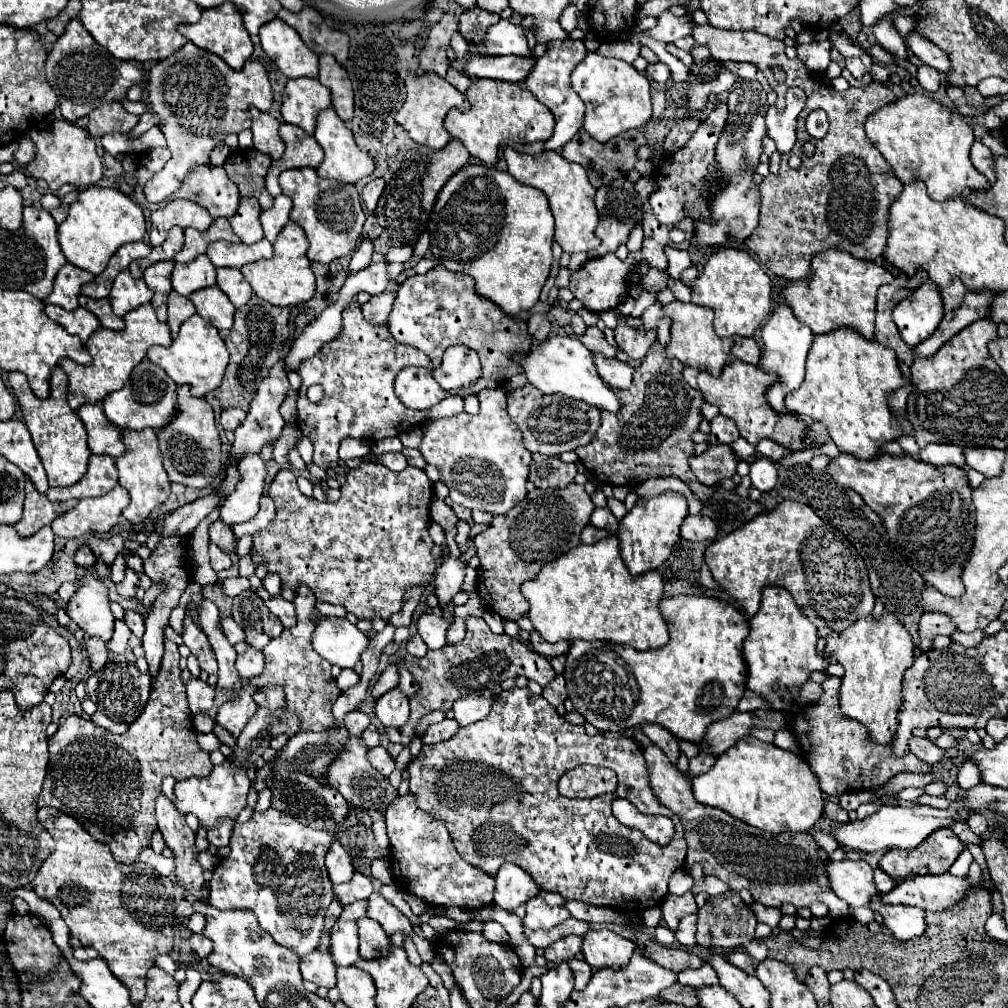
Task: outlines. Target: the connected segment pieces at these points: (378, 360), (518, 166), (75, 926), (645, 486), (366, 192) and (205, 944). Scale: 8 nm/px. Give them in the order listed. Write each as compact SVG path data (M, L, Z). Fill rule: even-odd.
M359 306L347 308L343 312L343 332L327 346L319 350L313 358L305 360L297 374L303 380L297 400L297 418L303 436L307 436L313 446L313 462L327 470L339 460L339 442L347 434L365 434L369 440L383 440L399 436L423 420L449 418L463 412L463 396L451 394L429 410L405 408L393 392L395 374L407 366L423 366L431 370L431 360L427 354L415 350L413 346L399 344L387 328L371 328ZM311 384L323 386L321 402L313 404L307 398L307 388Z
M505 146L503 158L507 160L507 172L517 182L545 192L555 216L555 240L559 242L563 252L589 252L599 246L599 238L595 236L595 228L599 222L599 214L595 208L595 188L591 186L581 164L567 162L559 152L541 152L529 156L513 150L511 146Z
M39 808L37 812L39 822L49 830L49 834L55 840L55 850L49 854L49 858L41 864L35 880L33 890L39 898L49 900L67 922L71 934L79 938L83 946L91 946L99 952L101 958L107 960L111 972L117 980L121 980L129 992L131 1002L139 1004L145 996L145 976L147 970L153 966L157 954L169 954L173 950L175 942L175 886L167 876L159 876L153 868L147 868L147 864L119 864L113 860L111 850L89 836L89 832L77 822L71 820L71 816L55 810L55 808Z
M675 476L649 478L649 480L645 480L643 484L639 484L639 486L635 488L635 492L637 492L639 498L651 498L651 496L657 496L657 494L661 494L661 492L665 492L665 490L675 490L675 492L683 494L683 496L687 498L687 502L689 502L689 514L699 514L701 502L695 498L695 494L691 492L691 488L689 488L683 480L679 480L679 478L675 478Z
M375 178L375 180L371 180L369 184L363 186L363 190L361 190L361 200L363 200L363 204L365 204L367 210L375 210L377 200L379 200L383 188L385 188L385 180L383 180L383 178Z
M191 934L189 942L191 942L193 952L197 952L201 958L207 958L213 950L213 942L205 934Z

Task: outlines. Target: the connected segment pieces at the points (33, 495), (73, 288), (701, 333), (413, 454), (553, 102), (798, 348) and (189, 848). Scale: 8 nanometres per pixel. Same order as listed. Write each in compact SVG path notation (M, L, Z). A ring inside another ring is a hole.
M25 478L25 510L23 518L15 524L19 536L31 536L39 528L51 524L59 514L77 506L77 500L51 502L45 494L39 494L29 478Z
M65 264L55 278L55 288L53 292L45 298L47 304L55 304L61 306L65 310L75 310L79 306L79 294L81 294L81 286L91 282L95 276L73 266L73 264Z
M671 302L665 306L665 314L673 320L671 322L671 340L665 346L667 354L671 358L677 358L681 364L685 366L693 366L693 368L703 368L713 376L719 376L723 366L731 360L731 344L733 338L719 338L713 332L713 310L707 306L699 306L699 304L685 304L685 302Z
M403 448L401 452L405 454L405 458L407 458L407 462L409 462L411 466L417 466L417 468L421 468L421 470L427 466L427 462L425 462L425 458L423 458L423 454L421 454L419 450L415 450L415 448Z
M579 40L569 42L551 42L547 44L547 52L537 60L535 68L531 70L529 78L525 80L525 86L543 102L555 116L555 132L551 140L545 142L545 150L561 150L583 126L585 116L585 104L579 100L577 92L571 88L571 72L573 68L585 58L587 48Z
M779 306L773 312L773 316L767 320L767 324L763 326L763 348L765 348L765 352L763 352L757 366L763 372L775 372L777 374L777 382L767 388L767 402L779 414L791 414L785 408L785 396L789 392L793 392L797 386L801 386L801 382L805 378L805 360L807 360L807 352L809 352L811 344L813 344L811 328L801 324L793 316L789 306Z
M159 794L155 808L157 808L159 830L167 846L173 848L175 852L175 876L179 884L191 894L199 896L201 900L207 900L205 896L201 896L205 878L203 878L203 868L197 862L193 830L185 824L183 814L175 810L173 802L165 794Z

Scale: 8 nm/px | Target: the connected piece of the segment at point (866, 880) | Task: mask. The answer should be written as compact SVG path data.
M865 860L829 862L827 874L833 892L849 906L869 906L873 896L879 896L873 880L873 868Z

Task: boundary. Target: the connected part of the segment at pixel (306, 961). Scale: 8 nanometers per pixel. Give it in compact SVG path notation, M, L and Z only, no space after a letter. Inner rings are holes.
M313 950L311 954L301 958L301 974L305 980L325 986L325 988L335 988L335 964L329 956L329 952Z

